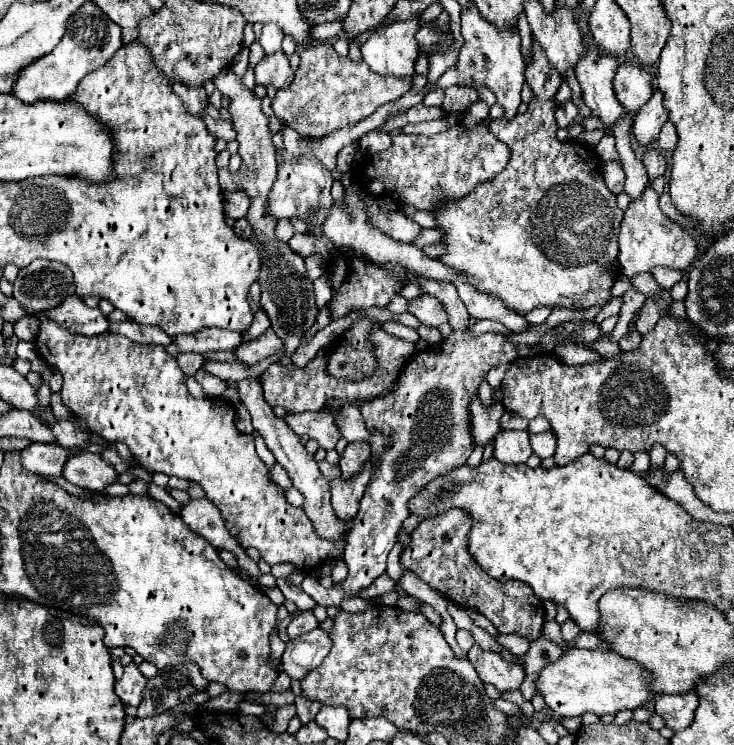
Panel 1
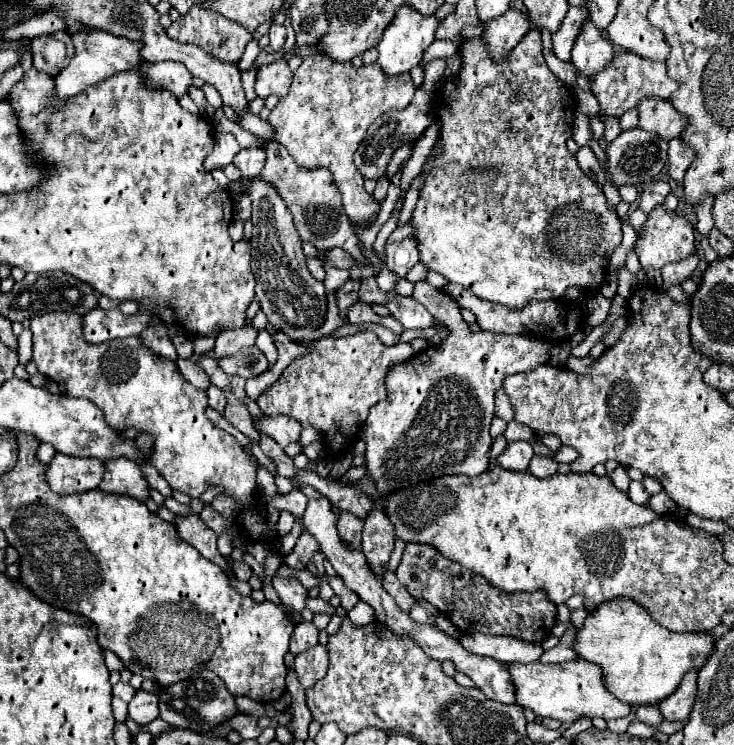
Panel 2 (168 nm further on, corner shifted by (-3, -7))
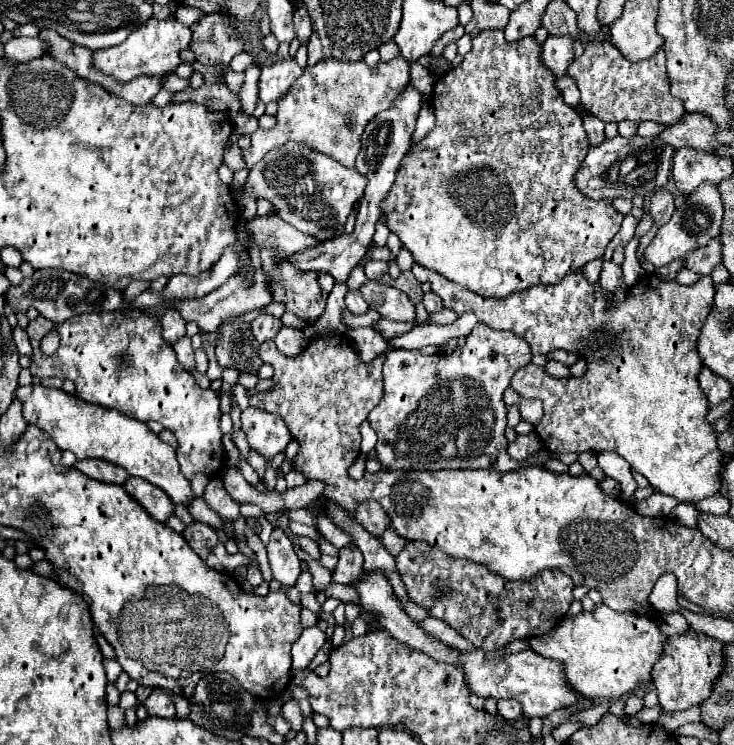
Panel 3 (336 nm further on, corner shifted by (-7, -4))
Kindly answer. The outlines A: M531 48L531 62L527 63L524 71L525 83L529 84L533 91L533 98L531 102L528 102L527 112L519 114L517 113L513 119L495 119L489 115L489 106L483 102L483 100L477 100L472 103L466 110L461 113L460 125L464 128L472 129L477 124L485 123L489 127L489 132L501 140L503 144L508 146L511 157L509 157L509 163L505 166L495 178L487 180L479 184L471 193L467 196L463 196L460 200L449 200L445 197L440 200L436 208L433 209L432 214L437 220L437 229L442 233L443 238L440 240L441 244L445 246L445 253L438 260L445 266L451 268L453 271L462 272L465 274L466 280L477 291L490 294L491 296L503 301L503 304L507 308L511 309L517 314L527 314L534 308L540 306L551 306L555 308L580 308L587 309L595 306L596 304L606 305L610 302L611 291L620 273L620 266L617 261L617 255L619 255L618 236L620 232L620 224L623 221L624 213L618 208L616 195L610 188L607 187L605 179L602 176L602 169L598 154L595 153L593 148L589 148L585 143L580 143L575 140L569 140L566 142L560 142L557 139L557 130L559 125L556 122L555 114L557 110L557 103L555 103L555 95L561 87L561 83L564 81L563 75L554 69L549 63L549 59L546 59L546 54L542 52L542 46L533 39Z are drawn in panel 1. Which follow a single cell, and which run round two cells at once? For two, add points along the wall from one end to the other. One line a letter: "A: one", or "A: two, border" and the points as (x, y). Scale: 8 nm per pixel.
A: one

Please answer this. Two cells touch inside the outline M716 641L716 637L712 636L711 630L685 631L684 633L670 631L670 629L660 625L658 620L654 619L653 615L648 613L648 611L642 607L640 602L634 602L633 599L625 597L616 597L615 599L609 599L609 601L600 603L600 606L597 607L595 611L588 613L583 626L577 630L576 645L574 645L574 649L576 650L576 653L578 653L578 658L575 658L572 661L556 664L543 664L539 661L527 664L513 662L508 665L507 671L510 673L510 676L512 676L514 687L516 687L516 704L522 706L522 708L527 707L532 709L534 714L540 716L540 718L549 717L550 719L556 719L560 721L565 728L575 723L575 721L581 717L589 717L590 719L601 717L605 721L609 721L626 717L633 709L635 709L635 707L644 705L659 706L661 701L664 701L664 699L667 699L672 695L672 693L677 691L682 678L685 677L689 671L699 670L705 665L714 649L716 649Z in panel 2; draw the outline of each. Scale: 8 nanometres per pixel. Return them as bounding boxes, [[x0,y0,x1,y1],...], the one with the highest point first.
[[574,597,716,709],[507,658,633,727]]

